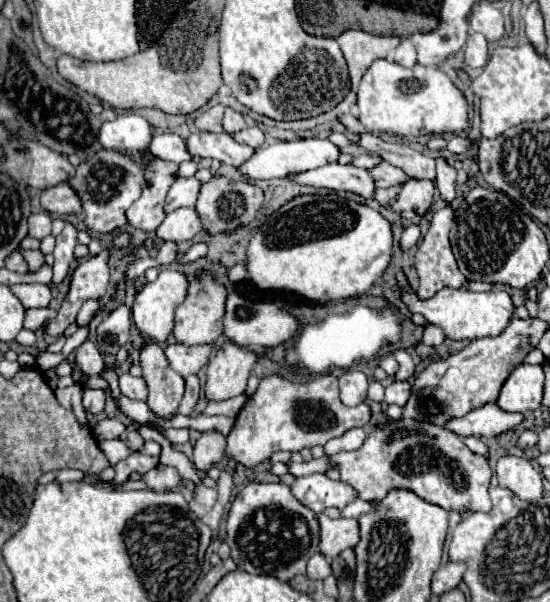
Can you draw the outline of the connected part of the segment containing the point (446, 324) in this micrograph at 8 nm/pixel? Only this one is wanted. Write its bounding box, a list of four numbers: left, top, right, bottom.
[396,271,514,341]

